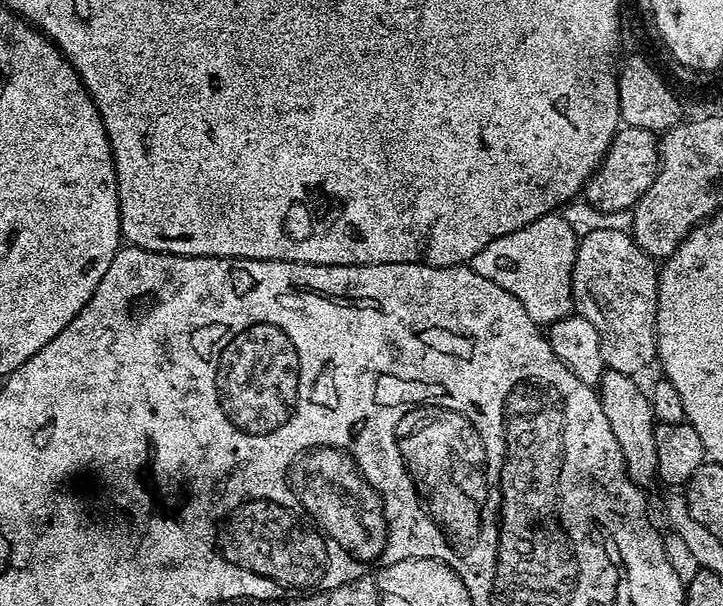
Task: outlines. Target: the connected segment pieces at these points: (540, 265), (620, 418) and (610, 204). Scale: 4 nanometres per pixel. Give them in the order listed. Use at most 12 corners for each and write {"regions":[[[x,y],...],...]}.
{"regions":[[[549,214],[470,267],[535,324],[573,315],[578,232]],[[605,371],[598,395],[642,490],[658,480],[658,417],[637,381]],[[621,127],[589,178],[600,212],[635,208],[660,172],[657,133]]]}

